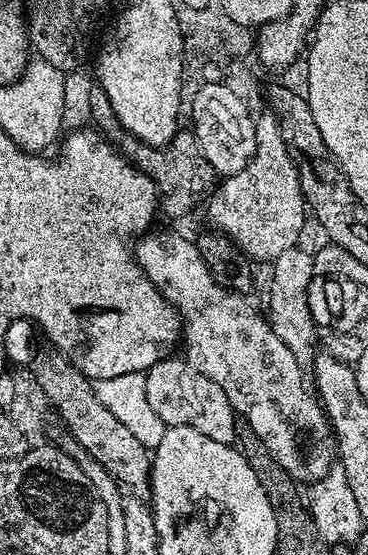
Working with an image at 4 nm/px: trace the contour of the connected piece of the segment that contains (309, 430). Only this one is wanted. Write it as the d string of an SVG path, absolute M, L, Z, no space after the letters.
M154 231L146 232L144 235L138 236L135 241L135 260L137 266L147 275L147 279L151 279L151 283L161 294L166 301L173 304L173 308L181 316L181 324L183 326L183 345L185 341L185 353L183 352L184 360L190 361L196 369L203 371L203 375L207 375L209 379L215 379L215 383L219 383L219 387L223 387L223 395L227 395L227 399L231 403L234 414L242 417L251 425L251 430L259 435L259 439L267 447L267 451L271 451L271 455L277 460L279 465L287 471L287 475L291 475L294 481L298 483L312 483L317 478L323 476L331 466L335 464L337 457L337 438L333 435L333 428L329 426L329 416L325 413L320 400L315 396L314 390L305 386L307 377L301 374L303 369L302 362L295 359L295 355L291 355L291 351L287 347L287 343L283 343L283 339L279 339L279 335L275 335L275 331L269 326L266 314L261 313L255 306L249 302L248 296L240 293L232 293L230 289L224 289L217 281L213 279L211 271L207 271L207 263L203 263L203 255L199 255L196 244L192 240L189 241L181 233L153 233Z

